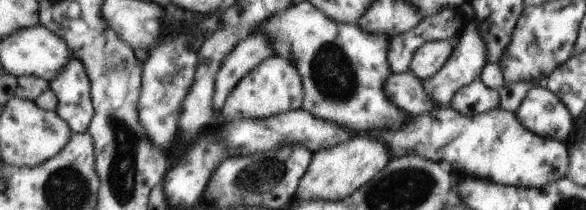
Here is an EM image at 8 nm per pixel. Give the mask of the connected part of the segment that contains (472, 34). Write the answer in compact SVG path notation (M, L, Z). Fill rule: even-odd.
M473 20L467 21L460 32L458 42L454 46L453 54L445 62L441 69L433 77L422 79L423 90L426 91L428 98L437 105L447 106L459 89L470 84L478 78L486 62L486 46L482 41L482 36L478 34L478 29Z

